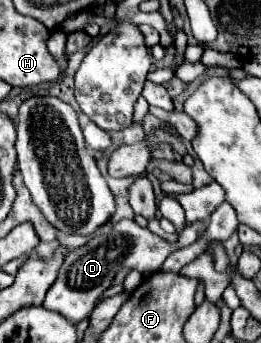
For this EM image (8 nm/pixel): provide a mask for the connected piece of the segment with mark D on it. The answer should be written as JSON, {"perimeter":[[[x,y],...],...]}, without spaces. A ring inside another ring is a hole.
{"perimeter":[[[121,220],[117,224],[107,224],[85,246],[71,250],[67,254],[55,284],[49,288],[45,296],[43,306],[47,310],[63,314],[71,322],[85,320],[93,312],[95,300],[111,286],[111,280],[117,274],[117,270],[135,268],[141,274],[157,272],[173,250],[177,250],[177,244],[171,244],[155,236],[151,230],[137,226],[135,220]]]}

